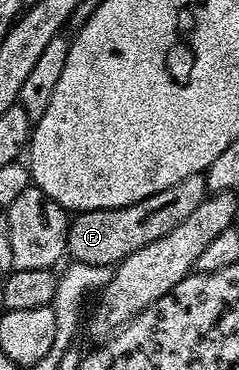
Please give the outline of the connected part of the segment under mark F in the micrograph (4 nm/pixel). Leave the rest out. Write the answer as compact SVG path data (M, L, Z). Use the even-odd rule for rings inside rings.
M203 175L191 176L130 206L75 213L68 221L67 255L72 256L71 259L78 264L118 265L127 256L134 254L134 250L142 250L142 246L150 246L150 242L158 242L158 238L170 234L170 230L179 226L208 193Z

